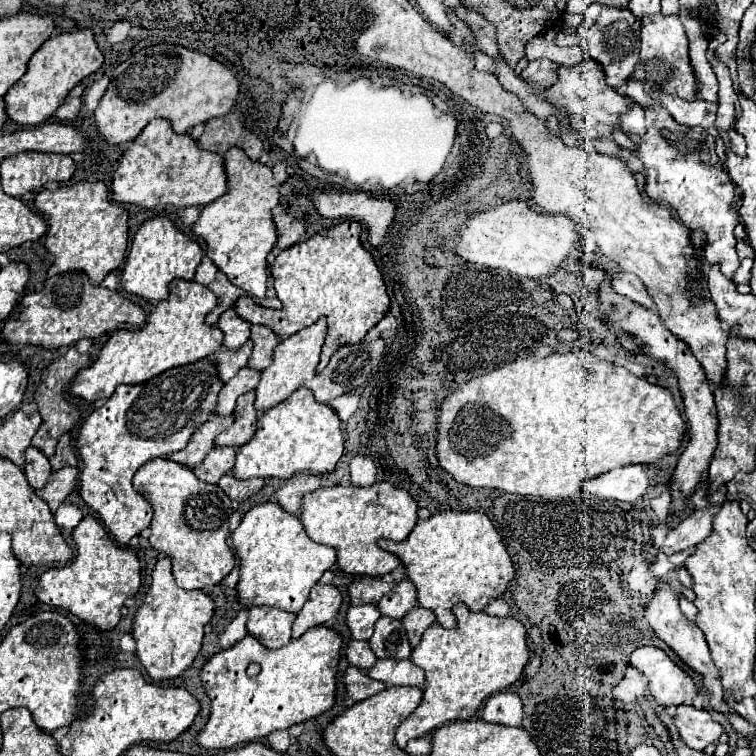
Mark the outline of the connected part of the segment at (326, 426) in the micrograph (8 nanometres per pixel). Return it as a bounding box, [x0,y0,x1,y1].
[233,387,343,479]

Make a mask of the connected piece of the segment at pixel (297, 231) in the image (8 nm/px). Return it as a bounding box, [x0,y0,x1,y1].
[275,213,307,249]

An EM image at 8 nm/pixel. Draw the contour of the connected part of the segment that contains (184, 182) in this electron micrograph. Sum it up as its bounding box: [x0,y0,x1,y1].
[111,119,227,209]

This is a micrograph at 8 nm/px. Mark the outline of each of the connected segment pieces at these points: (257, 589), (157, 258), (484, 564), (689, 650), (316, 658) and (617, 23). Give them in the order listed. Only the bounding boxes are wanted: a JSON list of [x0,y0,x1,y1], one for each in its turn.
[[231,503,337,613],[121,215,203,303],[379,511,515,627],[645,587,731,713],[197,625,343,749],[577,7,641,89]]

